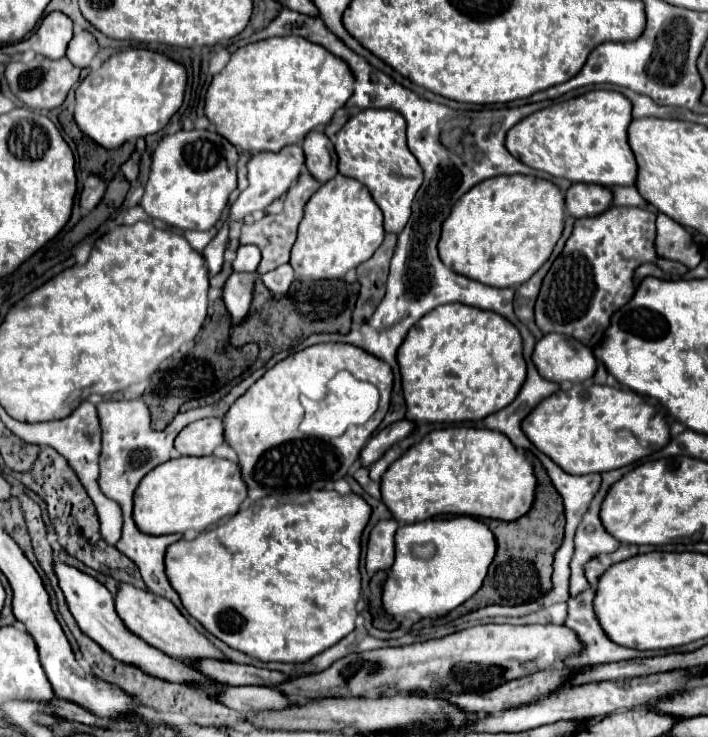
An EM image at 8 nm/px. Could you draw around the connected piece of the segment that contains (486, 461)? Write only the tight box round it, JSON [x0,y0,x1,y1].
[381,428,535,524]

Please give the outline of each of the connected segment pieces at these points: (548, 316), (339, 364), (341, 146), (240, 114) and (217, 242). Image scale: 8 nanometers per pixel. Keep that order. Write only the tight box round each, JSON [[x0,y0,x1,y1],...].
[[535,206,687,346],[225,344,393,496],[335,110,423,234],[205,36,355,152],[203,228,227,276]]

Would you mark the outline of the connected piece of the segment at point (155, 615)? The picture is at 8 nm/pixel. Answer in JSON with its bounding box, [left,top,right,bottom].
[115,584,229,662]

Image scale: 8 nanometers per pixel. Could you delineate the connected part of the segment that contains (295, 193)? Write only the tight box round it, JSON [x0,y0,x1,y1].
[241,168,321,272]

